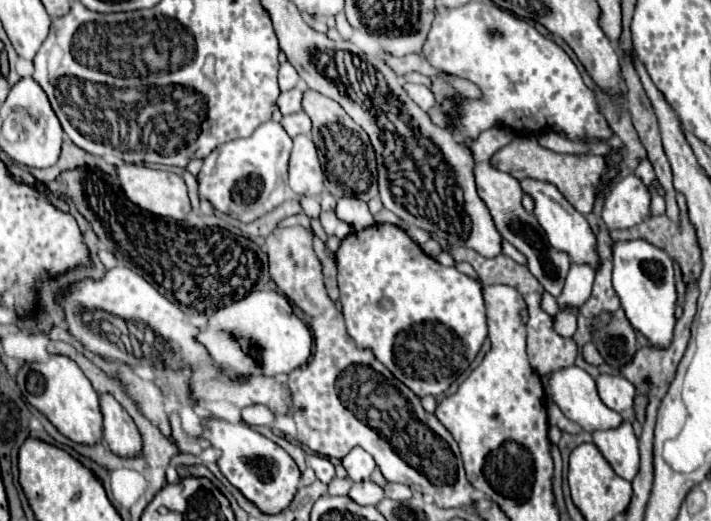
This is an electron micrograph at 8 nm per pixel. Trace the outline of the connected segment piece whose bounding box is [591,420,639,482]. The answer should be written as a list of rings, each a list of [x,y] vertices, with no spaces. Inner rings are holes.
[[[623,420],[619,428],[595,430],[591,436],[593,436],[593,444],[611,464],[611,468],[621,478],[631,482],[639,470],[639,448],[637,448],[637,438],[633,434],[631,422]]]

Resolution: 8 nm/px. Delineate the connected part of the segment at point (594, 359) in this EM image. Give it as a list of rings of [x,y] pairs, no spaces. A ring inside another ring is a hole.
[[[589,342],[589,344],[583,346],[583,358],[585,358],[589,364],[593,364],[593,366],[603,364],[603,358],[601,358],[601,354],[597,352],[597,348],[595,348],[593,342]]]

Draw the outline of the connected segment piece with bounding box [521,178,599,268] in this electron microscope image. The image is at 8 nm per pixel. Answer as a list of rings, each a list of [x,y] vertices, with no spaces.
[[[525,178],[521,180],[521,188],[525,194],[529,194],[535,202],[533,214],[537,218],[537,222],[541,224],[541,228],[545,230],[549,242],[553,248],[557,250],[565,250],[571,258],[571,262],[589,262],[593,268],[599,266],[599,256],[595,252],[595,236],[585,220],[583,214],[579,214],[567,200],[565,196],[557,190],[557,186],[553,186],[551,182],[543,182],[543,180],[535,180],[535,178]]]

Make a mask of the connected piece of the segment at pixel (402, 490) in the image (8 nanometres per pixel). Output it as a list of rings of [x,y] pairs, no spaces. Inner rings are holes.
[[[391,482],[385,486],[385,494],[387,494],[391,500],[399,500],[399,502],[409,500],[409,498],[413,496],[413,492],[411,492],[409,486],[405,486],[405,484],[391,484]]]

